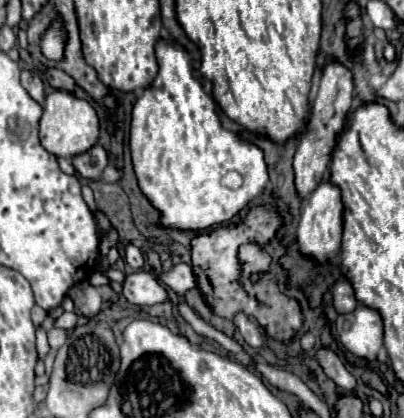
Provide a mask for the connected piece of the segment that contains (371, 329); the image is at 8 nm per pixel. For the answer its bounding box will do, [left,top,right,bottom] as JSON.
[336,304,384,360]

